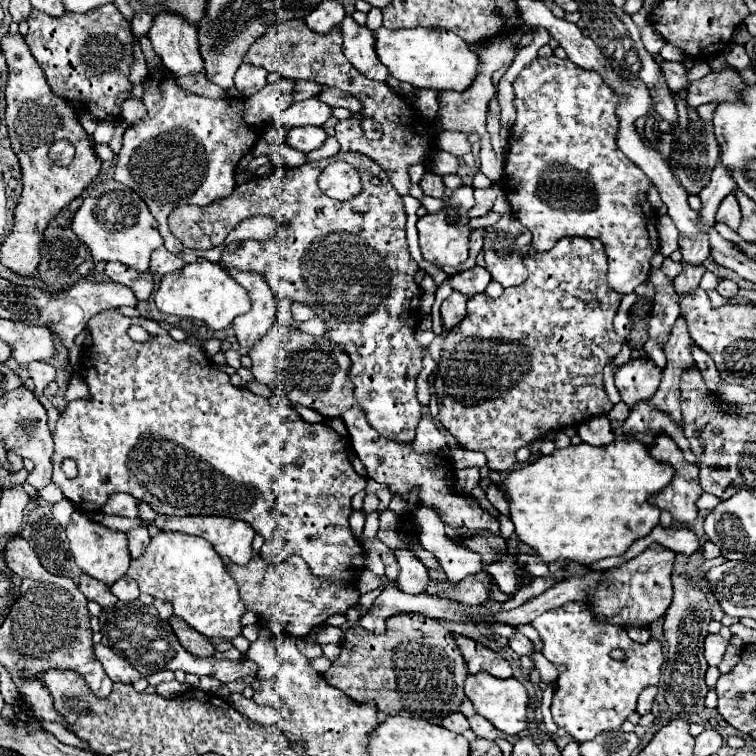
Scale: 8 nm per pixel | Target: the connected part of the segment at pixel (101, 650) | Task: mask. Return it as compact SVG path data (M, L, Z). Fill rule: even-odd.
M94 645L94 655L96 659L102 663L106 675L112 681L120 681L120 683L134 683L140 679L140 673L120 655L116 655L112 649L104 647L104 645Z

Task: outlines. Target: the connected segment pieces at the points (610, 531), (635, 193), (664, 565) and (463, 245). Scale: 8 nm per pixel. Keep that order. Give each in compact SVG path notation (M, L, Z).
M618 439L606 447L580 443L578 447L570 445L566 449L556 449L552 455L542 455L534 463L510 471L504 477L502 489L508 493L510 519L516 527L516 537L532 547L546 565L554 561L592 565L606 557L624 555L636 539L646 537L658 525L660 509L652 507L648 497L664 489L670 481L672 467L652 459L646 445L632 439Z
M556 55L552 57L536 57L530 65L526 65L518 77L514 79L514 107L516 107L516 123L510 129L510 137L508 137L508 151L506 151L506 163L504 163L504 193L506 199L512 207L514 217L532 233L532 249L538 253L550 251L562 237L586 237L586 239L600 239L604 245L604 251L608 255L608 285L624 295L624 293L632 293L640 283L644 283L650 275L650 257L654 253L658 253L660 249L660 241L658 241L658 231L656 231L656 221L658 215L654 213L654 209L650 207L648 199L646 199L646 191L652 185L650 179L644 175L642 169L638 169L616 145L616 131L618 131L618 117L614 113L616 103L620 101L618 95L614 95L614 91L610 87L604 85L602 77L596 71L584 71L578 65L574 65L570 59L558 59Z
M652 543L638 557L608 569L602 575L602 579L598 581L598 585L594 589L588 589L586 605L602 621L622 625L622 627L626 627L626 625L648 627L652 621L660 619L666 613L666 609L670 607L672 563L674 563L674 551L662 547L660 543Z
M462 185L444 201L442 211L426 213L424 217L418 219L420 251L422 251L422 257L426 261L430 261L432 265L436 265L436 267L442 267L442 265L458 267L460 263L464 263L468 259L468 255L470 255L470 233L472 233L472 229L468 227L468 221L470 221L468 211L474 207L472 191L474 189L470 185Z

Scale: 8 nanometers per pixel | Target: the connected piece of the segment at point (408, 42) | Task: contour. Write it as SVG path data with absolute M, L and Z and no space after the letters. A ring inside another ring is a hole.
M380 27L374 31L376 37L376 55L382 65L398 81L410 83L416 89L434 89L434 91L466 91L478 67L478 57L468 49L468 43L462 41L456 33L444 29L396 29L390 31Z

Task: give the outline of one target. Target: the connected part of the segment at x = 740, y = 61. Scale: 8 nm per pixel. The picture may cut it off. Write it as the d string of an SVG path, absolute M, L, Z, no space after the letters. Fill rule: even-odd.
M734 45L724 53L726 61L734 67L734 69L746 69L750 65L750 59L746 55L746 49L742 45Z

